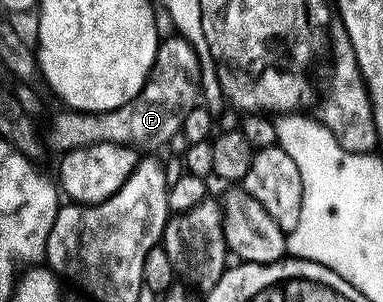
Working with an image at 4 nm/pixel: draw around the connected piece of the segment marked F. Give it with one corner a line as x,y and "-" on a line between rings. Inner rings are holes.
170,34
167,40
165,37
158,45
150,76
132,103
114,112
62,110
54,120
54,129
50,132
51,142
62,154
102,143
122,144
135,150
164,147
173,136
177,137
181,133
184,118
199,103
198,79
202,76
202,68
194,52
197,52
195,45
181,36

